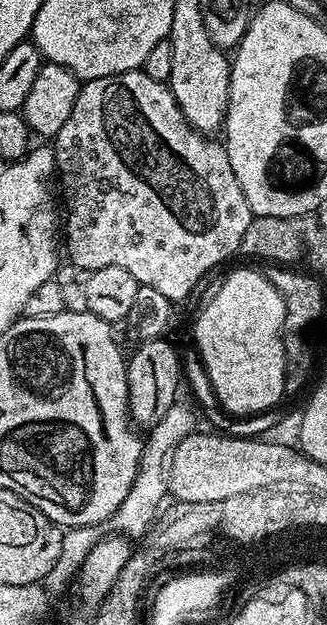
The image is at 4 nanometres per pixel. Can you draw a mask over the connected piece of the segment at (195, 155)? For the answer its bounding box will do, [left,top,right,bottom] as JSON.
[54,69,254,303]

